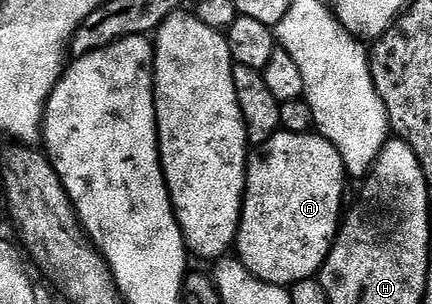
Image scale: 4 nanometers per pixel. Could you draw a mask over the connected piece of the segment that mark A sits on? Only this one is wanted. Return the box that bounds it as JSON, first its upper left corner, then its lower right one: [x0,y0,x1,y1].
[237,132,348,288]

